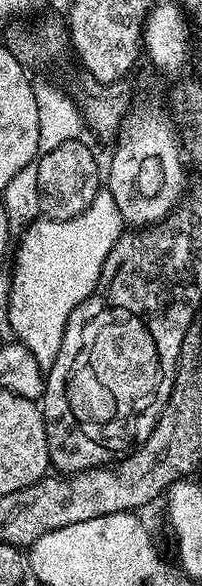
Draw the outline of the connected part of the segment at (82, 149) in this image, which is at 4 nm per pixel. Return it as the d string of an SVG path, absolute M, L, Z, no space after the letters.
M79 138L58 145L45 155L36 159L38 165L38 193L40 210L50 219L73 219L84 212L102 189L102 167L96 164L96 155Z

